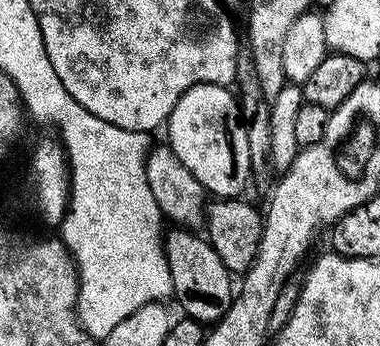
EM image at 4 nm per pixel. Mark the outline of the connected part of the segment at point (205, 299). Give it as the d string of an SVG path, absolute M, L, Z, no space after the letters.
M174 229L170 236L165 236L165 252L174 286L173 294L189 318L201 325L214 325L230 308L232 274L207 240L201 234L193 234L196 233L190 229Z

